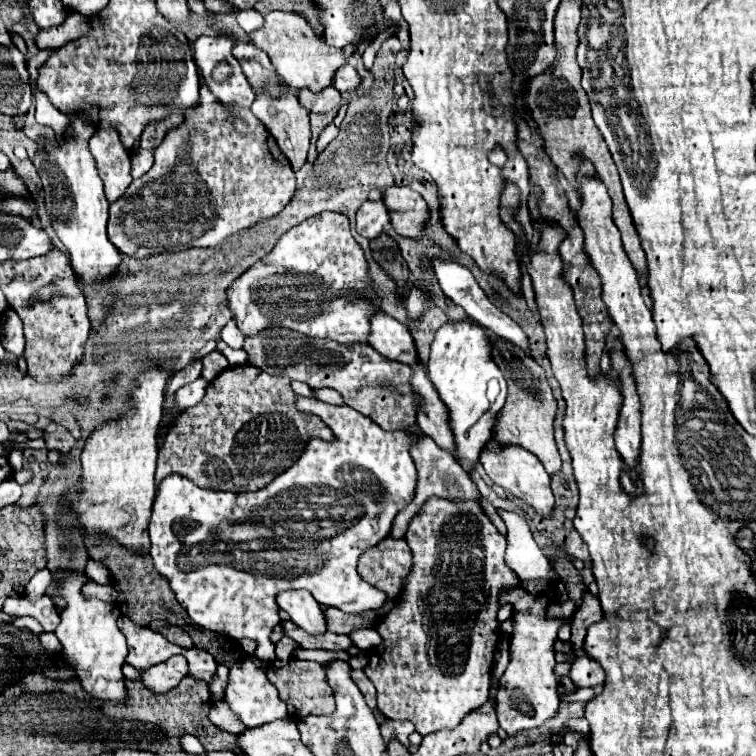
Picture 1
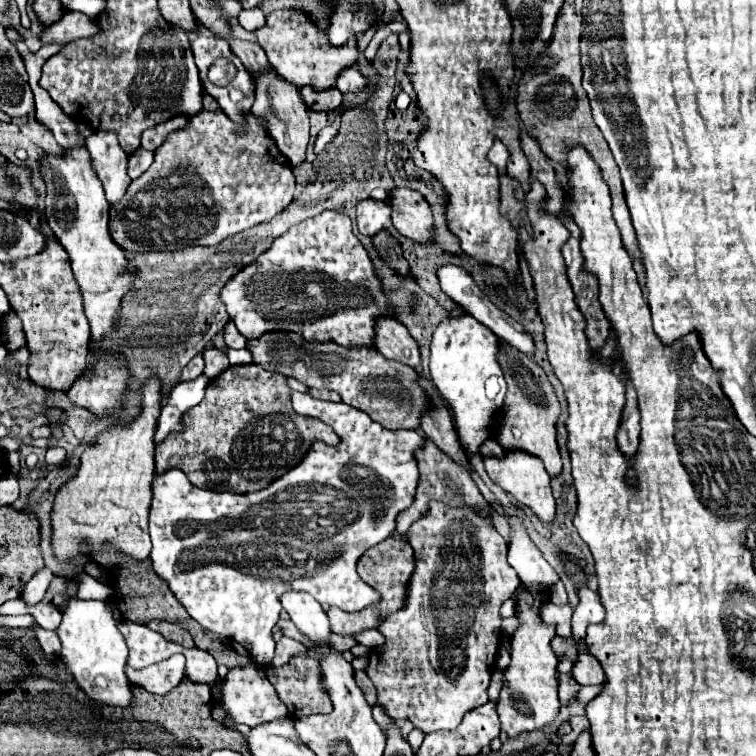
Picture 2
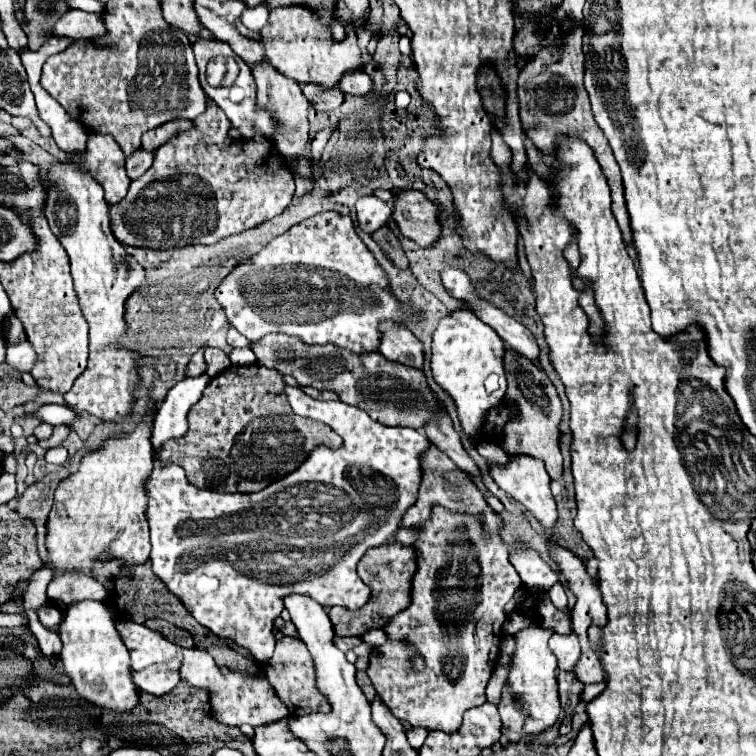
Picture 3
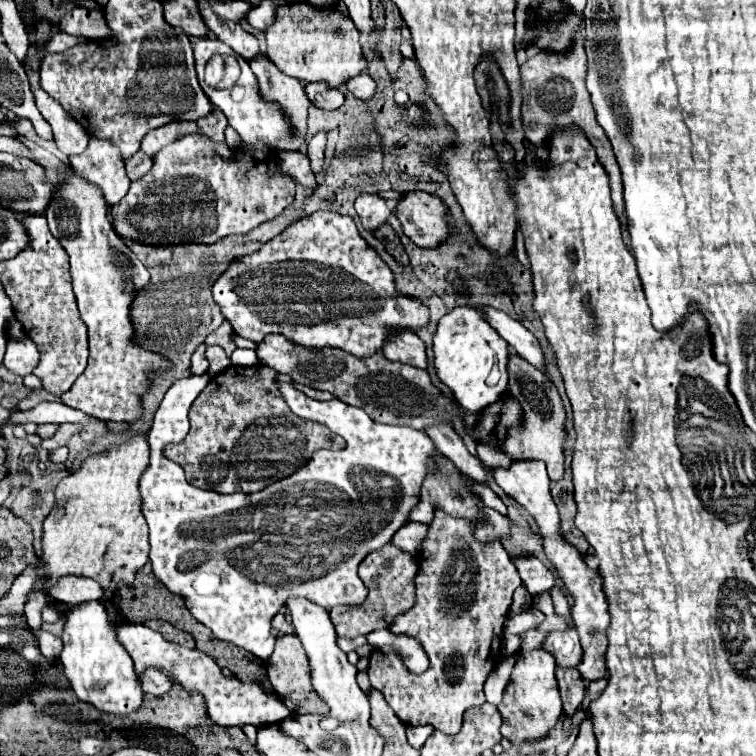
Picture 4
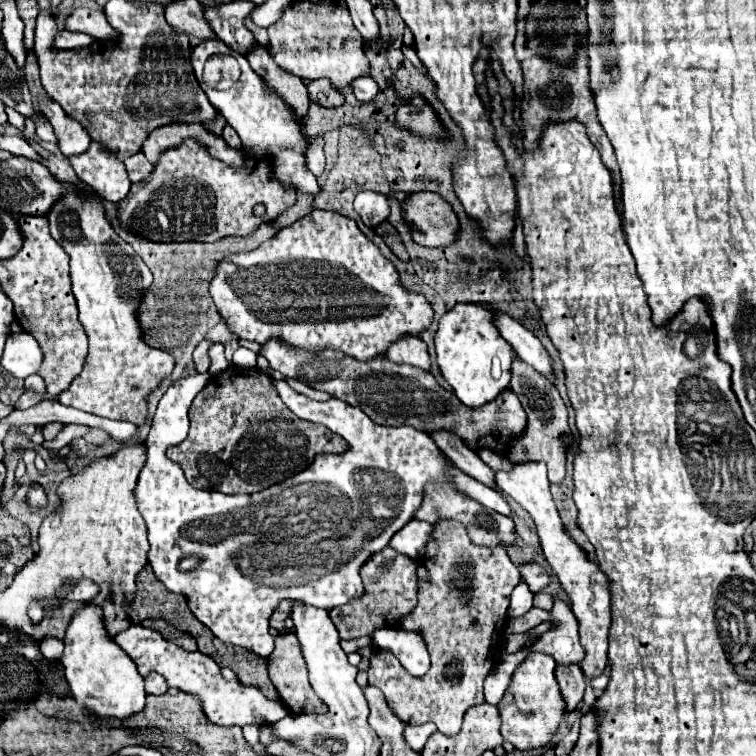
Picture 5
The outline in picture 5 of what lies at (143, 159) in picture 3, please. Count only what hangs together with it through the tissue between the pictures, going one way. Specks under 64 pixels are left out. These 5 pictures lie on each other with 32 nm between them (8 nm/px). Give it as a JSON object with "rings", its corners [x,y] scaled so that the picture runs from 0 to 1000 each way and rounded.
{"rings":[[[183,201],[180,206],[167,209],[164,217],[167,217],[167,225],[169,225],[172,241],[185,241],[185,238],[190,238],[190,233],[196,233],[201,228],[201,217],[190,206],[190,201]]]}

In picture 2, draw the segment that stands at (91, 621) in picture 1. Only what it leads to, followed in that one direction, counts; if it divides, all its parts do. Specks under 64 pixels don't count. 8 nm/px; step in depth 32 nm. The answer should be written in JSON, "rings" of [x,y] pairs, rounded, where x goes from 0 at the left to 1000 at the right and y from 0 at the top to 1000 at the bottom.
{"rings":[[[90,770],[87,775],[90,799],[82,810],[82,823],[74,831],[74,839],[82,849],[82,873],[87,884],[95,889],[101,905],[127,929],[148,931],[148,934],[169,934],[175,926],[172,899],[164,892],[164,881],[169,878],[169,854],[164,841],[153,828],[153,812],[148,799],[130,794],[106,794],[101,788],[101,770]]]}

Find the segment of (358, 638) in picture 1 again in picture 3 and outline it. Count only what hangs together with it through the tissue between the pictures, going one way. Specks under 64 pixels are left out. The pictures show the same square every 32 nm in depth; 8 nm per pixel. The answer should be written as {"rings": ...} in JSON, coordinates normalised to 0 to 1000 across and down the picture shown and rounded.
{"rings":[[[492,833],[492,836],[481,836],[481,841],[476,841],[476,847],[492,857],[505,854],[508,849],[513,849],[513,841],[505,833]]]}

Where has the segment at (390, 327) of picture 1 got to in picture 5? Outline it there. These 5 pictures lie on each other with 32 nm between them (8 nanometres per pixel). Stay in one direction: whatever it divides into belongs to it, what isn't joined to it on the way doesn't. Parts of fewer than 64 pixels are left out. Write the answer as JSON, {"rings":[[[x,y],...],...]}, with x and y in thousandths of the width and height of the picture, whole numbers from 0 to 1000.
{"rings":[[[534,444],[534,450],[524,450],[519,460],[513,460],[511,474],[526,481],[542,481],[558,489],[569,487],[569,471],[563,455],[553,444]]]}

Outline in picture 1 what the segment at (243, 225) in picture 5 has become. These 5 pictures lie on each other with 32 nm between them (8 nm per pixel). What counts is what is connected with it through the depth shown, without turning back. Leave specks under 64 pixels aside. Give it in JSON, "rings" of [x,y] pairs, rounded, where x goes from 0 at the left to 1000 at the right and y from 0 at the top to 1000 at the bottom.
{"rings":[[[267,101],[265,111],[265,138],[254,148],[243,148],[243,161],[217,180],[214,190],[204,198],[201,225],[177,238],[164,259],[146,272],[143,315],[164,339],[196,341],[249,328],[283,328],[296,315],[365,286],[392,254],[392,235],[381,209],[333,146],[312,143],[312,148],[302,148],[275,122]]]}

